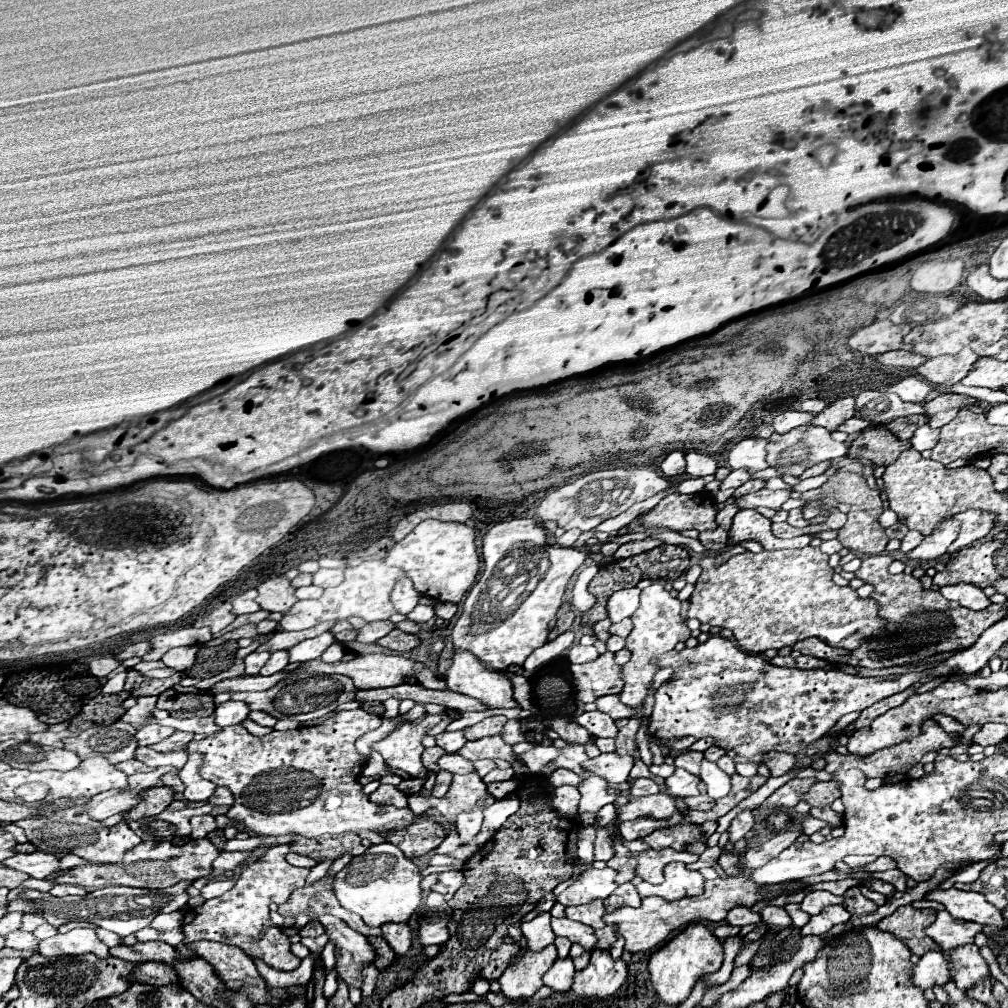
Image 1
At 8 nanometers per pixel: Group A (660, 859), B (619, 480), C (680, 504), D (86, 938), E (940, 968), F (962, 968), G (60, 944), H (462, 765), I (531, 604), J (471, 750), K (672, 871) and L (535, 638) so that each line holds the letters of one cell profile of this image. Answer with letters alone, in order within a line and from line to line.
A
B
C
D G
E
F
H
I L
J
K

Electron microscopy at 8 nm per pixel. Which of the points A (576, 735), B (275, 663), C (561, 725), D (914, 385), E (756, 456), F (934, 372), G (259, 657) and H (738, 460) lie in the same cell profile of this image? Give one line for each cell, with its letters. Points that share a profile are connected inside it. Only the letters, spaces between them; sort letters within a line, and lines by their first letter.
A C
B
D
E H
F
G

